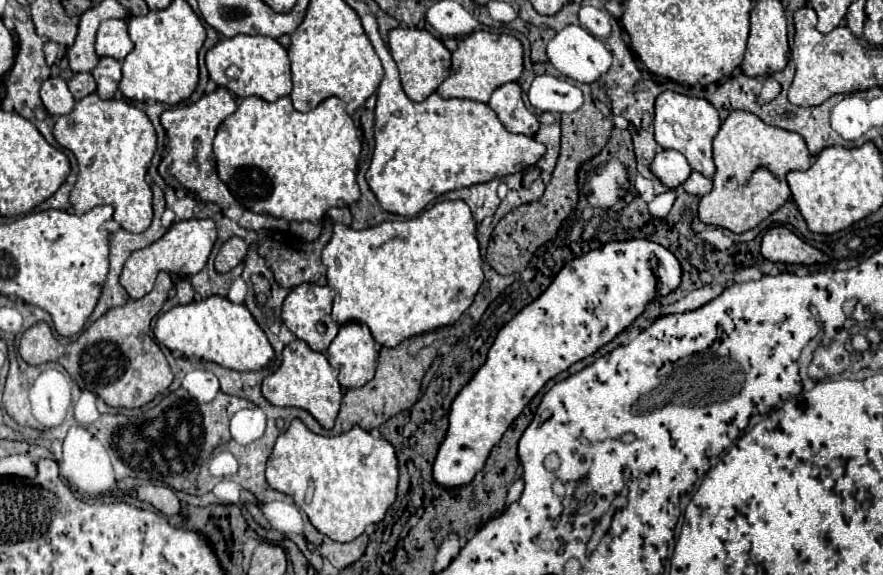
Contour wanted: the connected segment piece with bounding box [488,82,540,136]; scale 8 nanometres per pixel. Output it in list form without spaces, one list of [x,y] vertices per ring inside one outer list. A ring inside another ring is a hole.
[[[508,82],[496,88],[488,106],[496,112],[504,128],[514,134],[534,136],[540,128],[538,118],[524,106],[520,96],[520,86],[516,82]]]

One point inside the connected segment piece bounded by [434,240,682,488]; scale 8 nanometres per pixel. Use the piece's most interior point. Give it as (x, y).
(594, 297)

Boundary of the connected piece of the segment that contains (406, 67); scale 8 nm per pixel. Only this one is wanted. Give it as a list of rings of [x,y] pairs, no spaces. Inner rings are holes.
[[[394,28],[388,34],[388,50],[398,64],[402,88],[406,96],[414,102],[426,100],[430,94],[436,92],[436,88],[448,78],[450,74],[450,52],[442,44],[442,40],[434,38],[424,28]]]

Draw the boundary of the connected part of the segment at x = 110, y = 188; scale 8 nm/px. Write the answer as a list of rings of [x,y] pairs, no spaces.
[[[96,92],[78,100],[74,110],[56,120],[52,130],[56,142],[78,160],[78,180],[70,192],[76,214],[100,204],[114,208],[114,220],[128,232],[140,234],[152,224],[152,190],[146,184],[146,170],[156,152],[156,132],[148,116],[126,100],[102,100]]]

